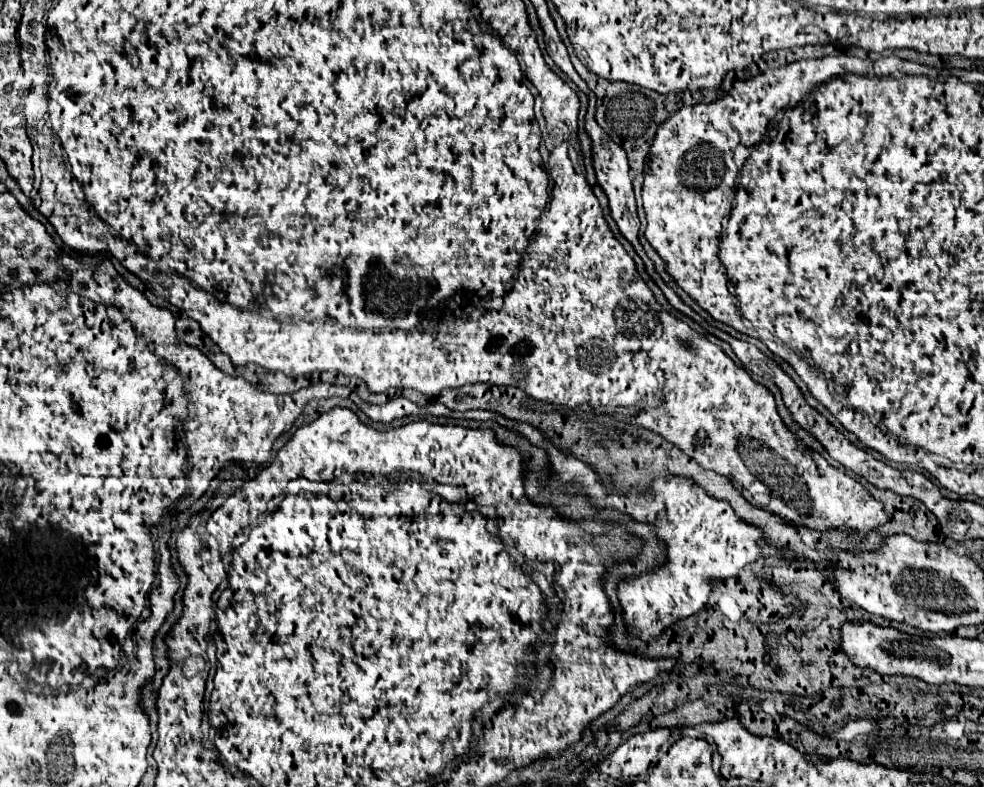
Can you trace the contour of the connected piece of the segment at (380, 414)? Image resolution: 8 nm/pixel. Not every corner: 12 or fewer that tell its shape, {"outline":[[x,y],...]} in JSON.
{"outline":[[403,397],[370,405],[370,419],[390,423],[420,407]]}

